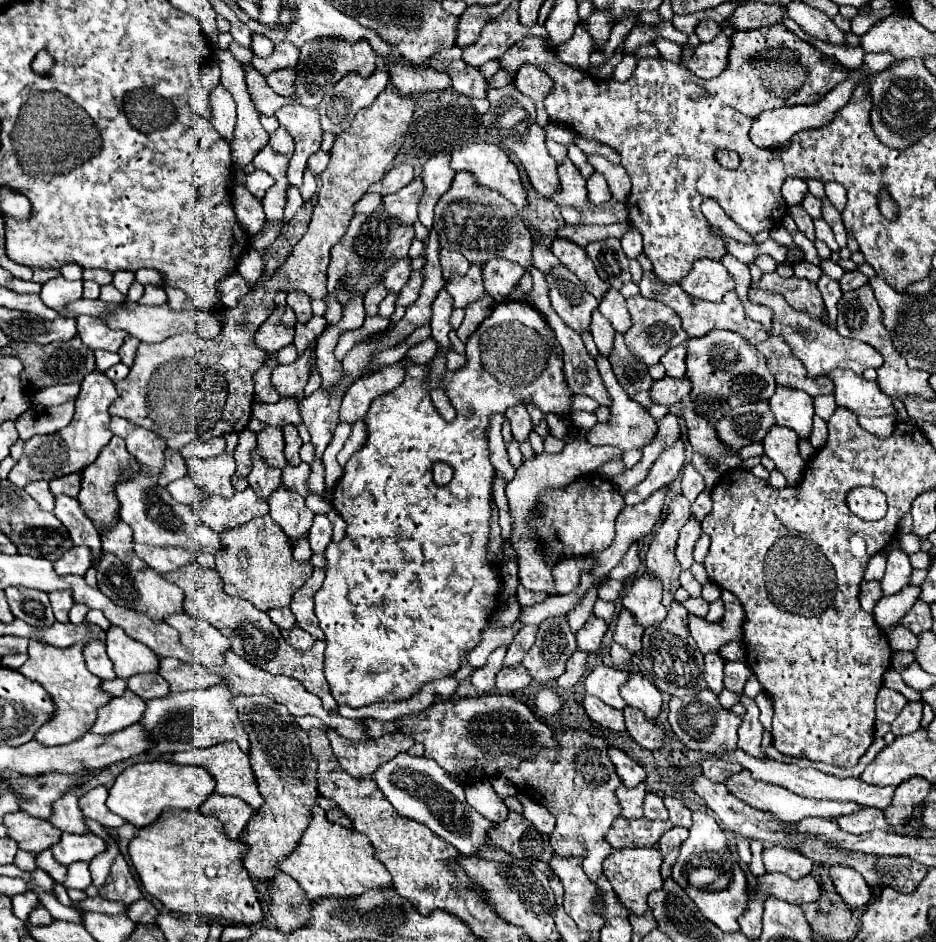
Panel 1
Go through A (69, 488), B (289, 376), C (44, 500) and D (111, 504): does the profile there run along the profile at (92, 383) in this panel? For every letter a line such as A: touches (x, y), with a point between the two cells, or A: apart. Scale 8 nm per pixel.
A: touches (65, 475)
B: apart
C: touches (35, 480)
D: touches (98, 453)

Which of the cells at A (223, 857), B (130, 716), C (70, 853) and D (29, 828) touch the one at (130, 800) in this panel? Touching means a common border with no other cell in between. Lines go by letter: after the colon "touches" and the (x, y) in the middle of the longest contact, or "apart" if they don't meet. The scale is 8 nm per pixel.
A: touches (168, 809)
B: apart
C: apart
D: apart

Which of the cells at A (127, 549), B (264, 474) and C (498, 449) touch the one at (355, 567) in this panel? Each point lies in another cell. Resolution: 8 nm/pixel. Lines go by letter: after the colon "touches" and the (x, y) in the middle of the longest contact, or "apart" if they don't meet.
A: apart
B: apart
C: touches (487, 441)

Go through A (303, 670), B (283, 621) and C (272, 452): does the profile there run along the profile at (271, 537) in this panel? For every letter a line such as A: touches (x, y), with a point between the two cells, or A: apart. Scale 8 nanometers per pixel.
A: touches (237, 596)
B: touches (278, 607)
C: apart

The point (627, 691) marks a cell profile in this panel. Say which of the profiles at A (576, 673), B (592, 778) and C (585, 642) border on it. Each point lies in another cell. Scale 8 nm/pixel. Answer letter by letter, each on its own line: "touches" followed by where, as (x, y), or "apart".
A: apart
B: apart
C: apart

